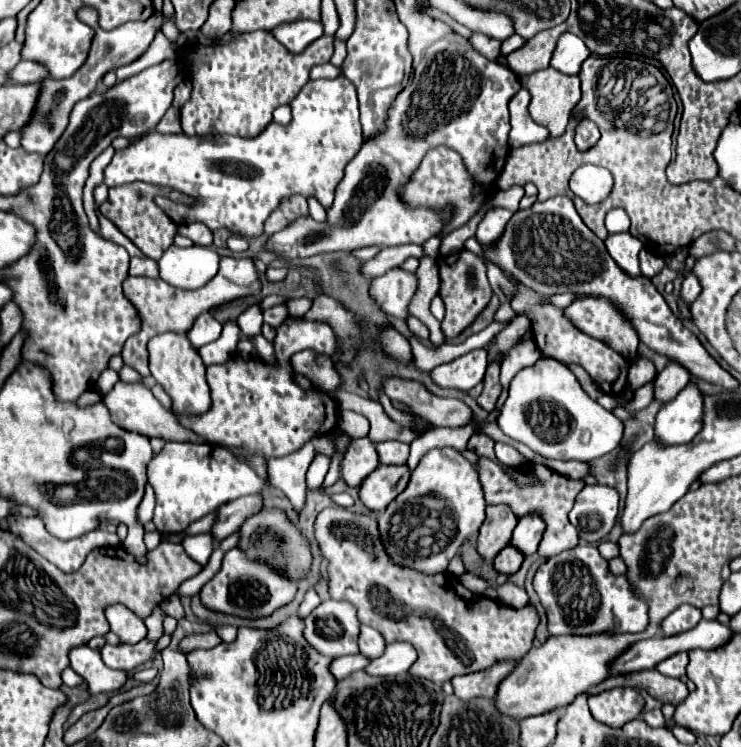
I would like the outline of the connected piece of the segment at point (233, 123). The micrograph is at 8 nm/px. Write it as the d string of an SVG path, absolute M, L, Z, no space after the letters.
M260 30L260 32L240 34L238 40L228 46L202 48L198 44L198 46L184 46L180 52L184 58L186 70L192 78L192 86L194 86L190 100L180 110L184 134L190 134L190 136L232 134L232 136L254 138L272 122L274 108L278 108L282 104L290 104L298 96L302 86L308 82L310 68L316 64L330 62L332 52L334 52L334 38L322 36L316 42L312 42L302 54L292 54L270 32Z

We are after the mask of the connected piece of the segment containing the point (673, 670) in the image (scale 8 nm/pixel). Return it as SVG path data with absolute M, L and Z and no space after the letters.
M680 652L676 656L670 656L668 660L662 660L656 670L662 672L664 676L670 676L670 678L682 678L686 674L686 666L688 666L688 654Z

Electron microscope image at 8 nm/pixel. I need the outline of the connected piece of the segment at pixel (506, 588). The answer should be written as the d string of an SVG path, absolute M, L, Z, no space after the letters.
M504 582L504 584L496 586L496 592L498 592L498 600L502 600L504 604L510 604L514 608L522 608L528 604L526 590L512 584L512 582Z

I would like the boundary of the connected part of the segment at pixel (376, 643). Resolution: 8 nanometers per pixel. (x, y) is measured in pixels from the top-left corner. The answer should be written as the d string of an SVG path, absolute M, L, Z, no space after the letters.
M362 626L360 628L358 644L360 644L360 652L364 656L368 656L370 660L380 656L384 652L384 648L386 648L384 636L380 636L380 632L376 632L376 628L370 628L370 626Z

